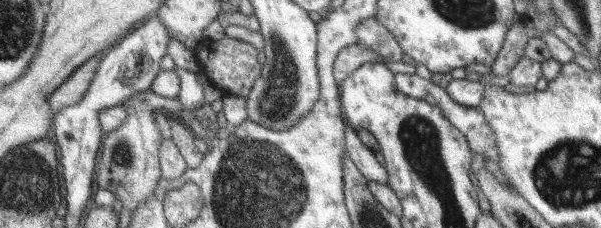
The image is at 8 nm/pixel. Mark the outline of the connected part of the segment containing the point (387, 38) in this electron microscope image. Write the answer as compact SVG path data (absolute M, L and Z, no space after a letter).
M376 18L360 20L360 24L356 26L356 36L358 36L360 46L366 46L378 52L388 62L400 62L400 56L404 50L396 42L394 34L384 24L380 24Z

